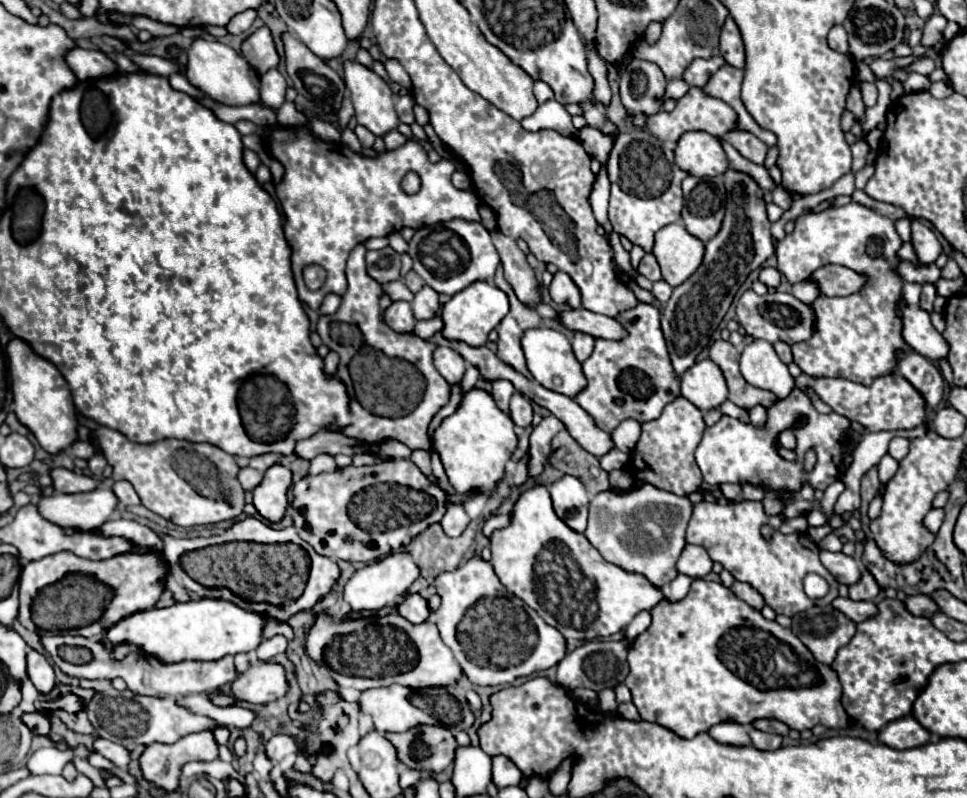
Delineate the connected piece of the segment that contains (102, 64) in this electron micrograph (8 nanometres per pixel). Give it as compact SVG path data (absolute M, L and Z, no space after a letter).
M75 48L67 54L67 64L81 82L107 78L119 72L119 66L111 58L107 58L103 52L97 52L97 50Z

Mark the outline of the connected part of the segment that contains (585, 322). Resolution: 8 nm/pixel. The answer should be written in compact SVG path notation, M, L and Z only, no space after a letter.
M585 308L567 310L561 312L561 324L567 326L573 332L585 332L593 338L605 338L605 340L623 340L627 336L627 330L621 326L619 320L587 312Z

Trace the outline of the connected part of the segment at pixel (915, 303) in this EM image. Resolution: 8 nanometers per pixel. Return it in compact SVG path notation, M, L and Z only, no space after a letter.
M921 284L903 286L903 302L899 304L899 316L903 320L903 338L917 354L929 358L931 362L939 362L941 358L947 358L949 344L933 328L929 314L919 306L919 292Z

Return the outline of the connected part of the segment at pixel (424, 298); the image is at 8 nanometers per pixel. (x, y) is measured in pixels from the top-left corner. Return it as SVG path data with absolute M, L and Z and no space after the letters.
M423 286L423 290L419 290L415 294L415 300L411 302L411 310L413 310L417 320L429 320L429 318L437 316L437 312L439 312L439 294L433 288Z

